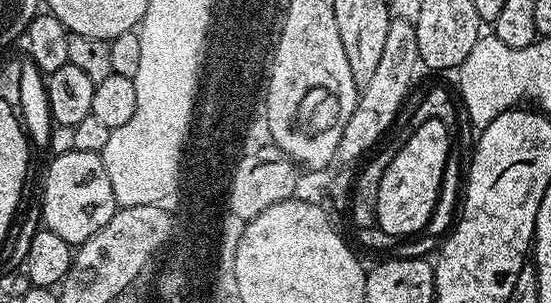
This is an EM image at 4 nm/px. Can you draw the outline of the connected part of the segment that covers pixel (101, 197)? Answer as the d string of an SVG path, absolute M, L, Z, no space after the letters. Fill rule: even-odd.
M67 151L51 160L44 175L44 223L49 231L58 233L62 241L79 245L85 243L117 209L114 189L110 189L110 177L106 177L106 165L94 152Z

